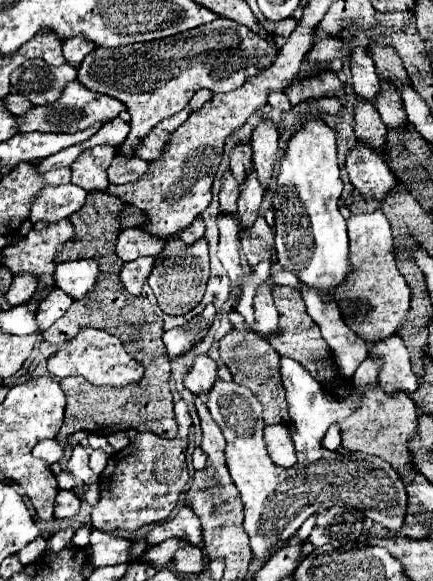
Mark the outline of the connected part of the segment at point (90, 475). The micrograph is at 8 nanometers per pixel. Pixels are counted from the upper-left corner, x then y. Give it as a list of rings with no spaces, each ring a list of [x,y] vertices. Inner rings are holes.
[[[76,444],[76,446],[72,448],[72,458],[68,460],[68,472],[70,472],[74,478],[82,480],[84,484],[94,484],[96,478],[98,478],[98,476],[88,468],[88,454],[86,454],[86,450],[84,450],[80,444]]]

